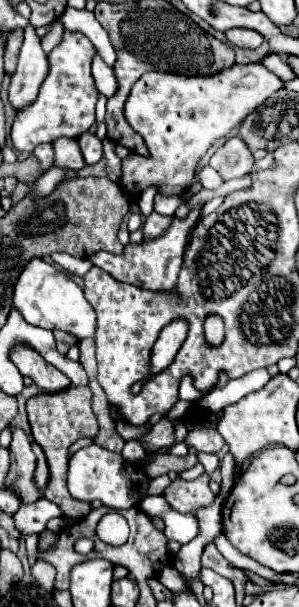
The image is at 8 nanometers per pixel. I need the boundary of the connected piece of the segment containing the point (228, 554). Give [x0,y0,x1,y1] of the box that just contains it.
[212,534,280,580]

